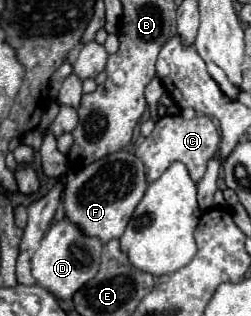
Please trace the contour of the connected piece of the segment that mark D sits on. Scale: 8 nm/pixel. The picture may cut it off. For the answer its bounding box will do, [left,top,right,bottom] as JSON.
[31,220,103,298]

